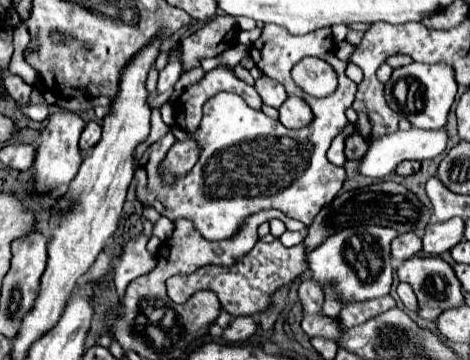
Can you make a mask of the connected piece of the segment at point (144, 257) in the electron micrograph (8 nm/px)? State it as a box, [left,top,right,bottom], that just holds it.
[115,234,155,300]

